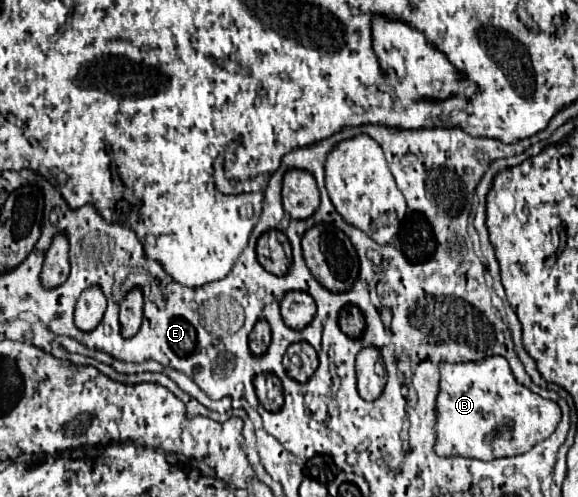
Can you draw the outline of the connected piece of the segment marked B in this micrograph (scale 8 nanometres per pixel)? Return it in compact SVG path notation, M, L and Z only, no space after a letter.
M500 355L486 357L484 361L464 361L464 363L440 363L440 393L436 397L436 445L434 451L440 457L472 457L472 459L500 459L522 455L536 443L550 437L560 423L562 411L558 403L532 393L528 387L520 385L508 361Z

